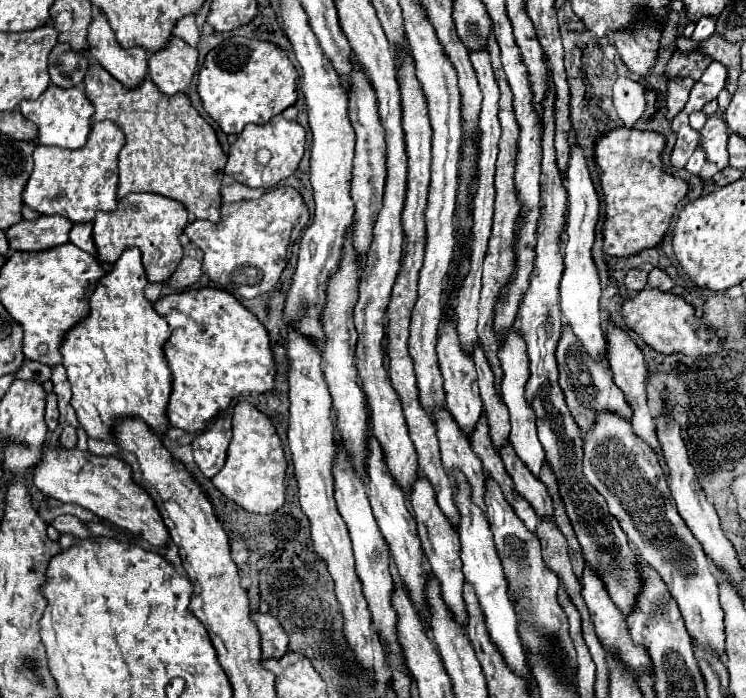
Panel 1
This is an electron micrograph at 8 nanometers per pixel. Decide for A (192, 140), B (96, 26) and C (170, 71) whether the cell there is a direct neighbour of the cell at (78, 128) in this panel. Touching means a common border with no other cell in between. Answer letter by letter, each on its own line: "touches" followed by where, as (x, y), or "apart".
A: touches (89, 100)
B: apart
C: apart

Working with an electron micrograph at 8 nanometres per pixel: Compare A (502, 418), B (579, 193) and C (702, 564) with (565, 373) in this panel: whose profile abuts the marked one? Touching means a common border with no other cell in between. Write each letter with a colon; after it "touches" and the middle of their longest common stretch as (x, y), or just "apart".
A: apart
B: touches (582, 343)
C: touches (609, 411)

